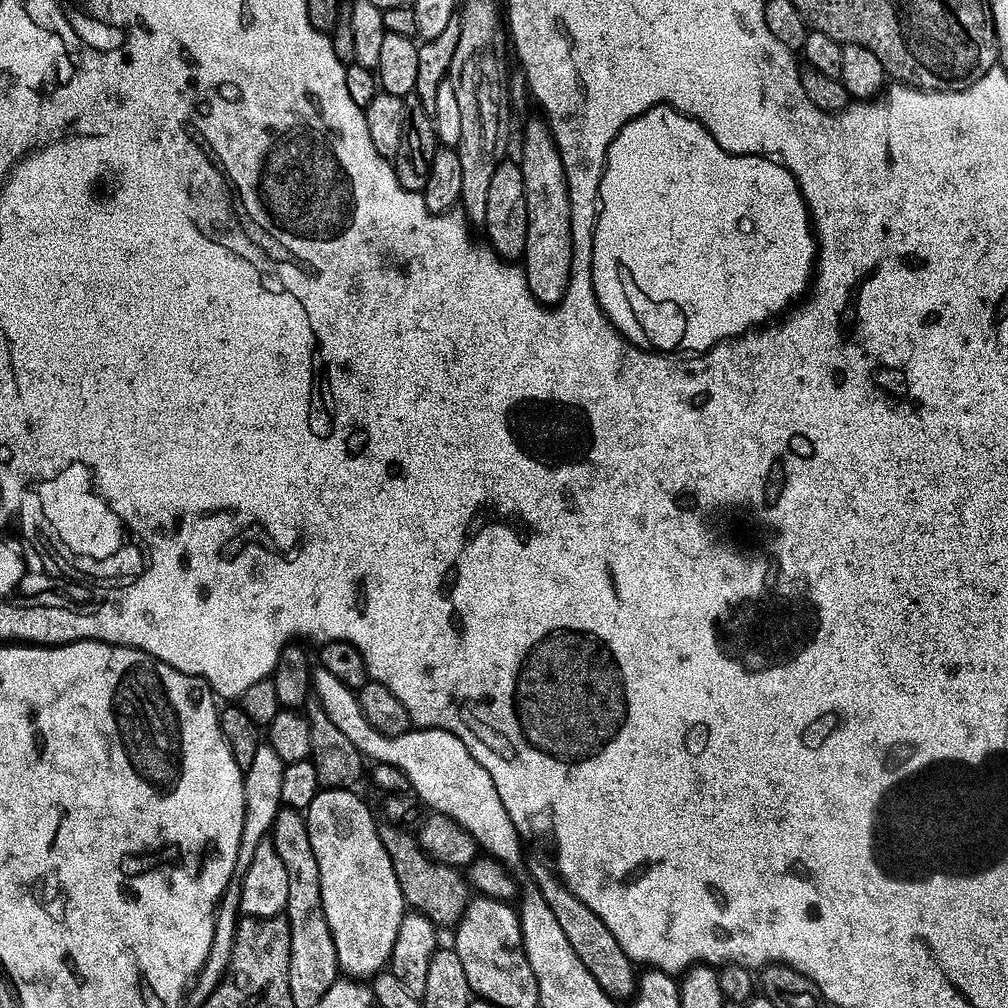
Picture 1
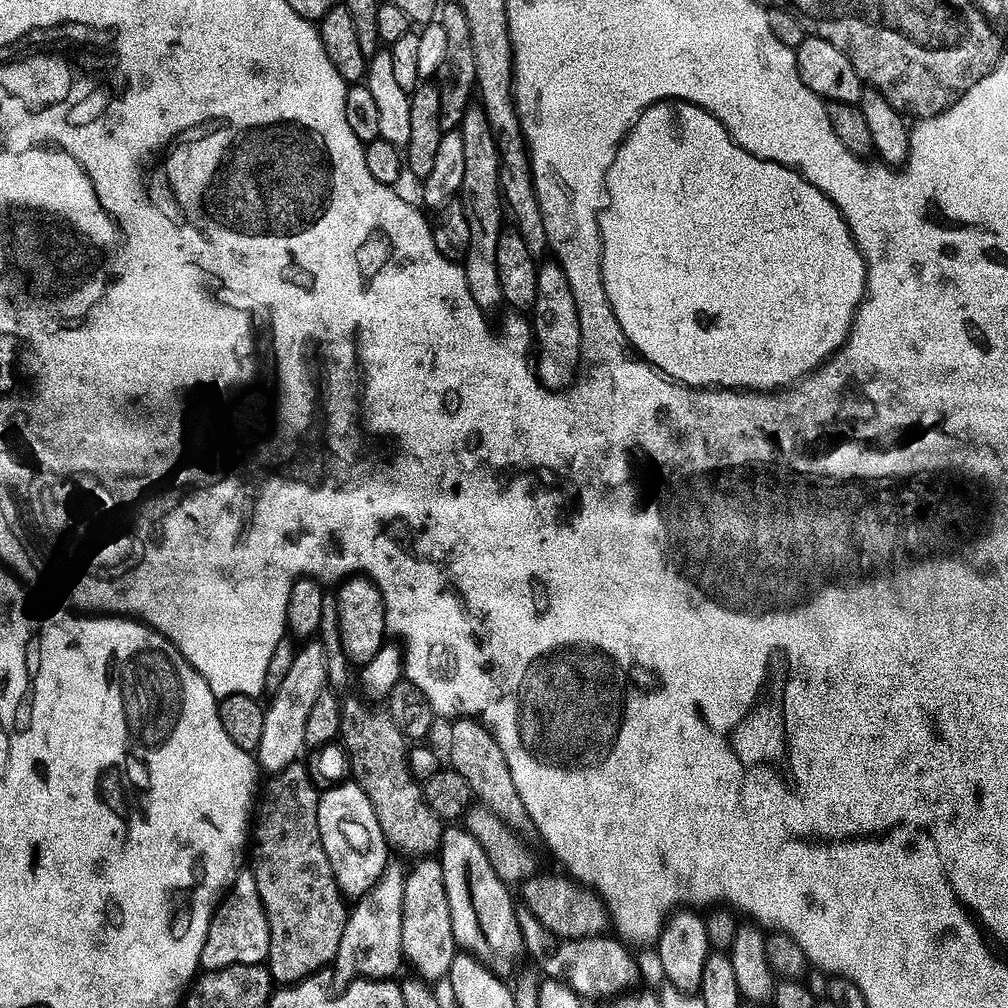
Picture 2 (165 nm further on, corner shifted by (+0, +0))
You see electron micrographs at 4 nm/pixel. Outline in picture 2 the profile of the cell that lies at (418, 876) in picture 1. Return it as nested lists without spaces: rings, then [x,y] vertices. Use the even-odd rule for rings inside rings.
[[[347,697],[341,705],[343,726],[340,731],[340,740],[350,758],[351,779],[366,794],[366,798],[370,798],[370,806],[374,806],[374,814],[378,814],[378,822],[382,826],[384,837],[393,849],[398,848],[406,855],[412,856],[411,858],[435,857],[440,851],[441,842],[444,841],[446,824],[427,804],[421,781],[416,780],[414,774],[410,774],[409,741],[400,733],[392,716],[385,711],[374,710],[358,698],[348,698],[350,697]]]

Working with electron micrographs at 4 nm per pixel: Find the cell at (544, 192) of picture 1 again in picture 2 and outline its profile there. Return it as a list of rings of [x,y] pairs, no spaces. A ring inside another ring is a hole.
[[[551,262],[539,269],[538,294],[536,307],[530,323],[534,333],[535,343],[540,348],[538,356],[538,375],[544,387],[552,392],[563,392],[572,387],[580,366],[580,347],[582,346],[582,326],[578,318],[578,306],[574,302],[574,290],[570,290],[570,282],[560,265]]]

